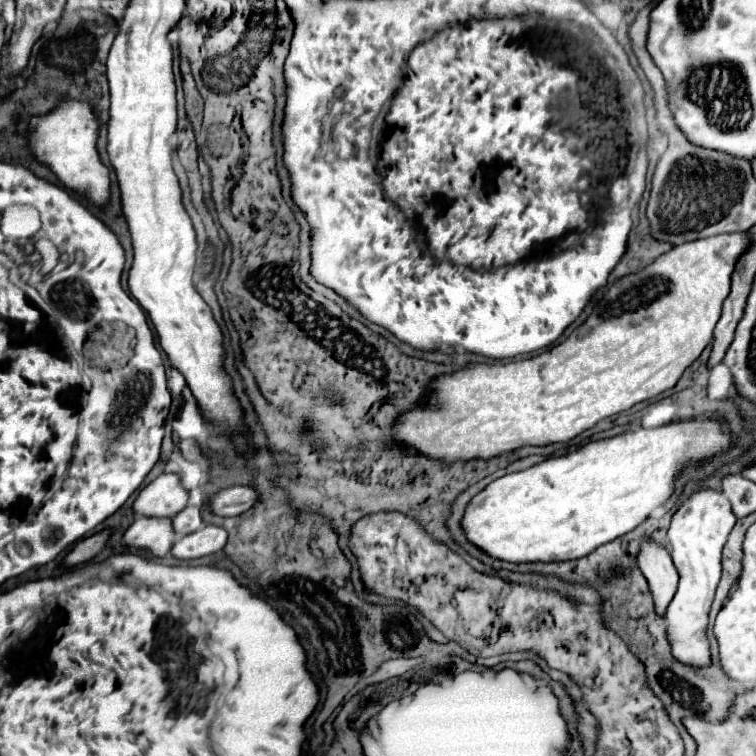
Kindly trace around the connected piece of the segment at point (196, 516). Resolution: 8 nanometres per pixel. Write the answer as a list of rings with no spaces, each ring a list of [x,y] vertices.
[[[187,506],[177,516],[173,516],[173,528],[175,528],[177,536],[191,534],[191,532],[199,530],[201,526],[203,526],[203,516],[201,516],[201,508],[197,508],[197,506]]]

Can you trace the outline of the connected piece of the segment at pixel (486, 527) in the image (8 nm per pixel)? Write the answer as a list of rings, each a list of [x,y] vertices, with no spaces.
[[[705,412],[693,418],[673,420],[657,428],[639,428],[611,438],[593,440],[575,452],[553,456],[527,470],[505,474],[481,490],[467,506],[463,528],[467,538],[487,554],[509,562],[551,562],[583,558],[597,546],[607,544],[647,520],[675,492],[677,478],[689,466],[701,466],[713,456],[733,448],[733,436],[723,426],[723,416]]]

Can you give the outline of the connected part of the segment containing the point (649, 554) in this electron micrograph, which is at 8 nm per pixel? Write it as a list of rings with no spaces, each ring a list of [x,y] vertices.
[[[645,542],[639,552],[639,568],[649,582],[655,612],[659,616],[665,616],[665,610],[673,600],[673,594],[677,590],[677,580],[679,580],[679,574],[671,560],[671,552],[663,546]]]

